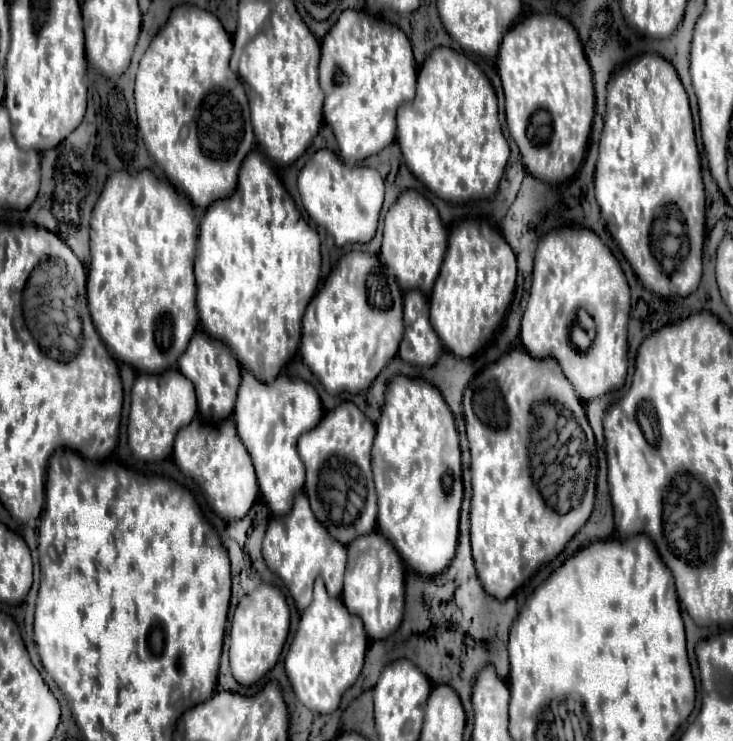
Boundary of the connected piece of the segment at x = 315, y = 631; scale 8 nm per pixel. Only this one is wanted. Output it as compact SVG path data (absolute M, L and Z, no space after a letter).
M318 577L314 583L314 599L302 613L296 637L290 643L284 659L288 679L300 703L316 713L336 711L344 691L356 683L362 671L366 649L368 639L366 629L362 627L362 619L346 611L342 597L330 597L322 577Z

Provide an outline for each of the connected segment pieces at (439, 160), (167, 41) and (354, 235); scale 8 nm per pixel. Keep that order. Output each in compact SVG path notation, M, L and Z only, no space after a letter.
M436 47L418 71L418 89L414 101L398 109L398 145L406 167L438 197L458 203L470 197L492 197L508 163L508 143L498 121L498 101L492 83L482 69L466 55L450 47Z
M180 5L172 9L166 25L148 45L136 75L134 99L142 139L166 179L202 209L234 193L240 163L254 147L250 105L242 81L230 71L230 55L232 39L224 31L222 23L206 9Z
M318 149L304 163L304 167L298 173L298 191L300 191L300 197L304 201L308 215L314 219L316 225L324 227L334 237L338 247L342 247L346 243L366 243L366 241L370 241L376 233L380 209L382 209L382 203L384 203L384 179L380 177L380 173L372 167L364 167L364 175L354 175L354 173L358 173L358 171L348 169L346 163L342 163L340 157L330 149Z

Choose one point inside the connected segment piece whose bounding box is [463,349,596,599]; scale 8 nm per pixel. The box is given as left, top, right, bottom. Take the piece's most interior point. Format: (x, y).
(505, 504)

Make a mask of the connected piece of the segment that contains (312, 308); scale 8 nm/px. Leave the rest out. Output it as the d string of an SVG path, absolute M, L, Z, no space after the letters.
M360 251L346 253L306 307L300 355L328 393L360 393L368 389L374 377L398 351L404 323L400 288L393 277L386 279L388 289L398 289L392 307L388 311L374 311L368 305L366 277L376 271L378 265L378 255Z

